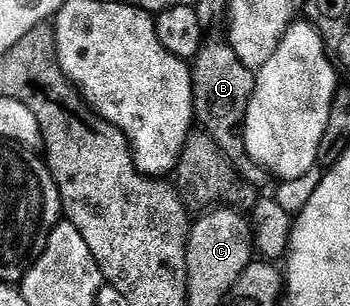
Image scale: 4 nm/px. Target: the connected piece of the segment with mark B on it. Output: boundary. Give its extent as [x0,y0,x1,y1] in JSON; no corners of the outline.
[191,39,271,188]

